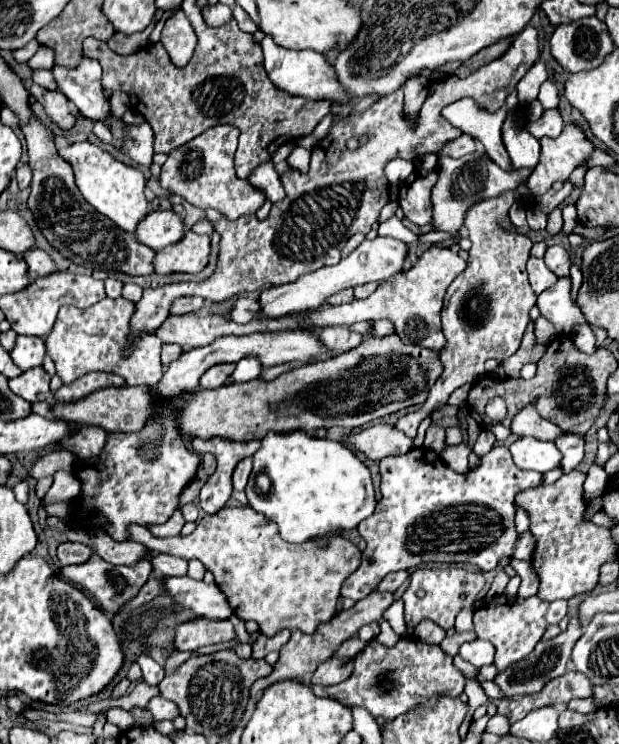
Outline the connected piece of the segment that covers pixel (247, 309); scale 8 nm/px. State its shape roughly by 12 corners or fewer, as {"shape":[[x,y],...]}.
{"shape":[[238,295],[230,319],[248,323],[260,311],[258,299]]}

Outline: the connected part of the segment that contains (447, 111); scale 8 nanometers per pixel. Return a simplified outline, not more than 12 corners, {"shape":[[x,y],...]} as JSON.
{"shape":[[470,99],[444,107],[454,127],[478,139],[494,163],[516,171],[502,145],[506,107],[496,113]]}

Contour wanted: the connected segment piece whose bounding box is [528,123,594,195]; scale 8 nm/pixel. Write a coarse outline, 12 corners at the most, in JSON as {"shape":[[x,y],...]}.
{"shape":[[576,123],[542,137],[540,161],[528,177],[544,195],[594,151]]}

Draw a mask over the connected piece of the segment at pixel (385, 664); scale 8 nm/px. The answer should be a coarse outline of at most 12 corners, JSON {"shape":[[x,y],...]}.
{"shape":[[370,641],[350,679],[316,697],[396,719],[464,675],[438,645]]}

